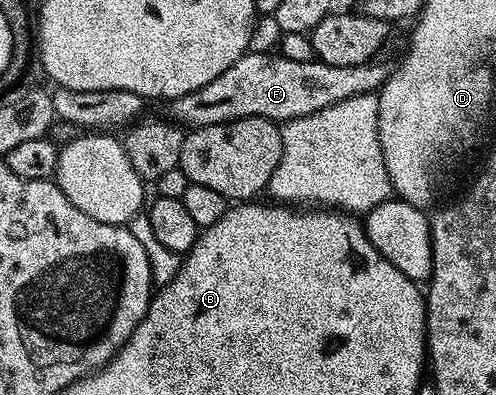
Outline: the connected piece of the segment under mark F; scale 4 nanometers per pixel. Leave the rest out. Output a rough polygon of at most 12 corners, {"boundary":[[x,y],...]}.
{"boundary":[[245,52],[167,115],[189,129],[309,116],[388,79]]}

